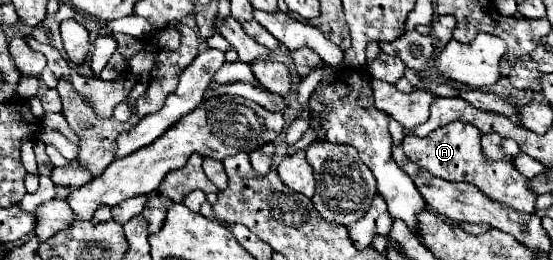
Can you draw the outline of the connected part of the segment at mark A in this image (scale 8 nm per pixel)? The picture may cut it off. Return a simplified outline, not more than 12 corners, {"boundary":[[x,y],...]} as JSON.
{"boundary":[[455,121],[407,135],[405,155],[445,181],[533,213],[537,193],[511,161],[493,161],[481,133]]}

